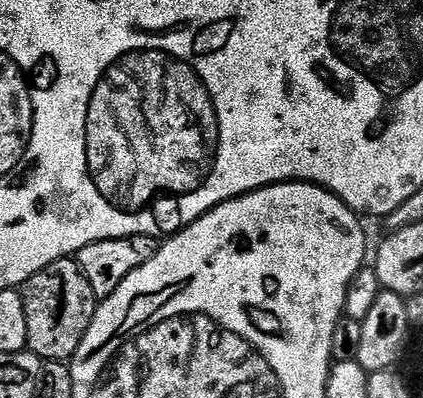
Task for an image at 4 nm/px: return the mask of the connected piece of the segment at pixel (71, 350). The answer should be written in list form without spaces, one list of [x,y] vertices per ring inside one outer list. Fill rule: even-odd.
[[[75,258],[46,265],[46,269],[28,279],[22,294],[26,305],[27,350],[45,361],[71,361],[78,345],[82,345],[82,337],[86,337],[86,329],[90,329],[90,321],[94,321],[98,306],[94,289],[90,289],[90,281],[86,281]]]

